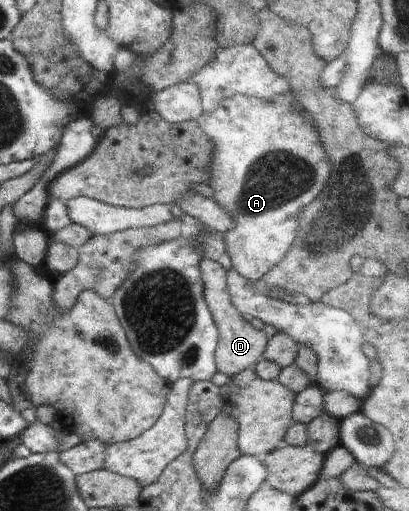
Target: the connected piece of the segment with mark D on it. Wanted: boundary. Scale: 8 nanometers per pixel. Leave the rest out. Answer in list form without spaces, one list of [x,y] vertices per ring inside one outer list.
[[[205,257],[201,259],[199,269],[201,269],[203,287],[205,287],[205,301],[207,301],[209,311],[213,313],[215,327],[217,327],[219,333],[219,342],[215,353],[216,369],[217,372],[231,378],[233,375],[247,370],[248,367],[260,363],[269,338],[263,330],[255,329],[249,321],[246,321],[245,317],[237,313],[233,303],[231,303],[229,291],[227,291],[227,272],[217,261]]]

